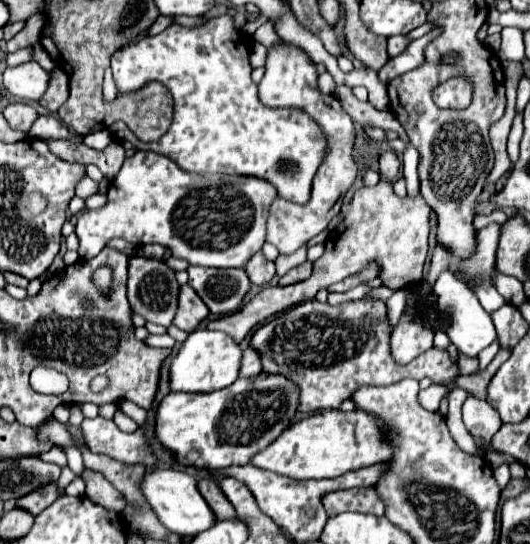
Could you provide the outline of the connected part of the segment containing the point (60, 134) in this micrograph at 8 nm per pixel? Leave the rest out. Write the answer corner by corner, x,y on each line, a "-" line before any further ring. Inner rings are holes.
39,116
33,128
29,130
31,138
41,138
41,140
69,140
73,144
81,144
83,138
73,134
63,122
59,122
53,116

